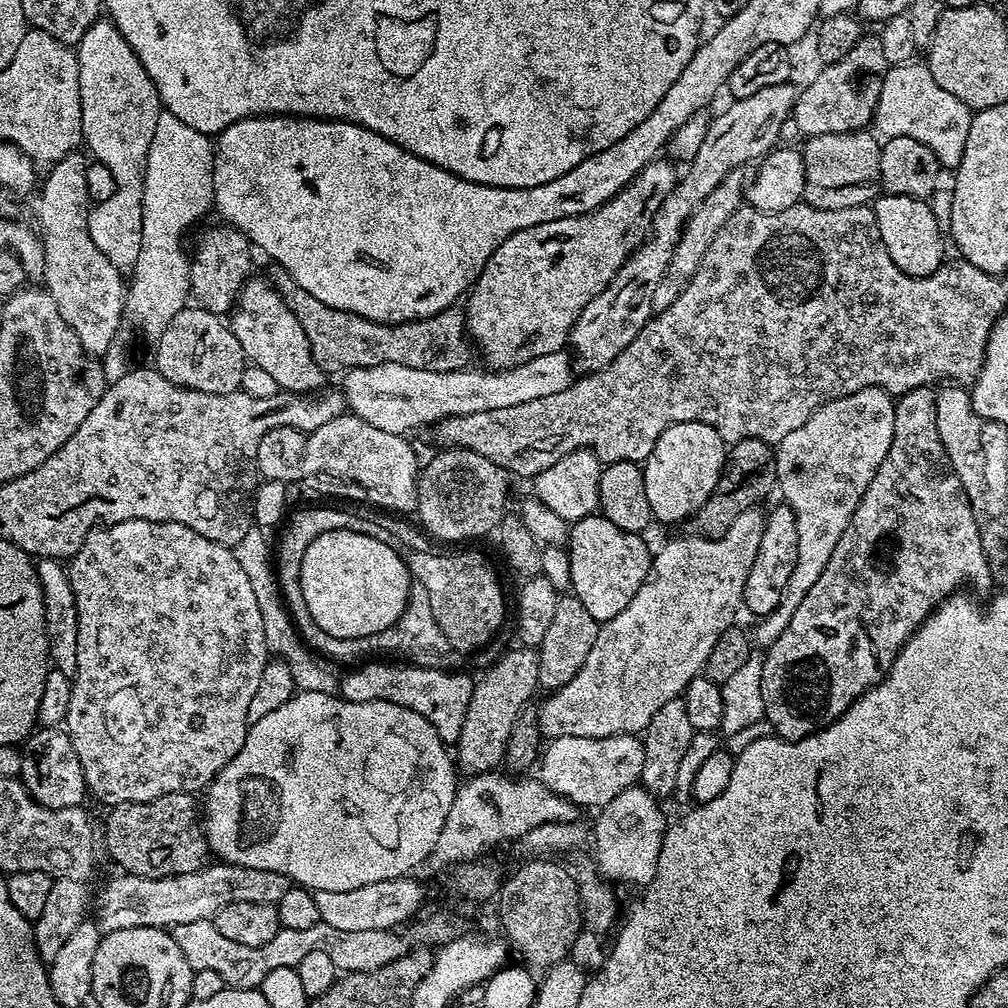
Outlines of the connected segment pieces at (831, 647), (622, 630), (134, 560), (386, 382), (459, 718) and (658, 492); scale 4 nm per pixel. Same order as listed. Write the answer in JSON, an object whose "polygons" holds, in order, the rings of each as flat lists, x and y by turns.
{"polygons":[[[931,387,911,388,903,396,896,400,896,413,894,414,894,438,890,442,890,450,886,458,882,458,882,466,874,474,870,486,866,486,866,494,858,502,842,538,838,538,838,546,834,546,834,554,830,556,830,562,826,564,826,570,822,572,818,582,810,588,810,594,802,598,798,610,794,610,794,618,790,618,790,624,782,634,763,653,762,662,762,706,764,707,764,720,769,724,771,731,782,740,801,740,821,728,827,728,843,714,853,702,869,692,875,684,879,684,886,675,886,670,892,667,896,656,900,653,905,642,912,633,948,599,963,584,977,584,980,588,993,587,994,577,992,567,988,565,988,556,984,553,982,538,980,537,980,522,977,520,972,504,968,501,968,495,964,489,960,475,954,470,946,450,942,446,942,438,938,434,938,422,936,421,936,392]],[[759,507,738,514,734,526,724,536,707,540,705,536,683,534,677,540,655,549,652,565,634,598,614,618,600,624,596,645,586,654,582,670,566,686,555,689,541,706,538,724,548,738,606,738,640,734,650,718,665,702,677,699,693,678,701,675,714,642,727,628,733,627,736,611,744,603,744,587,748,568,754,566,758,546,762,542,765,513]],[[126,520,97,526,88,532,78,554,72,557,67,573,77,604,77,672,71,678,70,710,63,727,81,762,87,791,107,806,115,806,150,802,171,792,196,794,207,789,209,781,232,761,238,750,242,750,248,733,250,701,254,699,254,690,258,690,258,682,262,682,264,667,270,663,262,613,258,611,250,581,242,566,238,566,235,551,210,538,202,538,202,534,178,522,153,524,150,520]],[[530,358,530,362,513,368,483,370,484,372,479,372,475,366,462,368,458,372,435,372,418,370,414,366,402,366,398,362,386,362,378,366,347,369,343,373,342,393,347,411,351,415,362,418,362,422,370,422,370,426,378,426,378,430,386,430,386,434,404,436,411,428,420,428,428,423,431,425,447,416,476,414,482,410,500,410,502,406,516,406,518,402,530,402,530,398,558,394,558,390,566,390,574,379,574,368,566,368,566,361,569,359]],[[364,662,345,671,348,672,345,676,339,677,338,692,343,699,355,704,385,700,414,710,414,714,422,714,422,718,426,718,426,722,434,726,445,745,452,746,460,738,474,683,473,677,460,671,419,668,418,665,407,662]],[[701,420,669,424,642,464,646,502,650,502,653,517,664,524,676,524,693,516,708,501,726,470,724,451,726,445,718,430,706,426]]]}

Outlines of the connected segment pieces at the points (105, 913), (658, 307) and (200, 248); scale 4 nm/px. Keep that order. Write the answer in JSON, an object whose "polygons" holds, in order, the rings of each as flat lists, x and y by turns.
{"polygons":[[[212,862,197,872,166,878,116,874,100,892,100,909,97,910,95,919,104,932,113,932,115,928,171,930,186,922,212,920,218,910,222,910,222,906,230,906,230,902,275,905,289,887,290,881,282,874,274,874,274,870,254,870,223,862]],[[738,170,728,173,719,186,714,188,706,199,695,207,690,217,686,220,683,225,683,232,672,252,669,268,654,292,653,313,659,314,664,312,679,298,684,290,684,285,697,272,697,268,701,264,701,260,705,256,710,242,716,236,718,229,741,207,746,190,746,178,744,180,741,174,742,172]],[[216,222,213,228,206,229,196,244,196,253,191,253,188,266,191,295,195,303,201,308,210,310,215,316,227,317,235,309,240,289,249,279,252,252,254,253,253,245,232,225]]]}

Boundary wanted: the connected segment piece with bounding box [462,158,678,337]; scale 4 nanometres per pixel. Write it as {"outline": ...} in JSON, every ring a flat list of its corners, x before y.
{"outline":[[657,158,645,166,614,199,598,206,593,212,545,224,535,224,507,236,494,250,494,254,490,254,490,258,484,263,484,269,480,271,480,275,476,277,467,293,468,305,463,305,462,311,469,337,484,330,484,316,486,322,492,322,492,326,496,324,500,330,506,330,504,326,574,327,582,310,586,310,588,303,604,292,604,288,615,278,616,272,628,260,628,256,643,243,649,233,653,213,657,209,656,199,667,195,677,184,677,179,678,172,675,172,663,158]]}

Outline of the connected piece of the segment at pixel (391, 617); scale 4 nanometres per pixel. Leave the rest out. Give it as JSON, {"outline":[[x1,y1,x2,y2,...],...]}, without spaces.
{"outline":[[352,526,318,534,318,538,306,546,300,567,302,598,306,598,306,610,310,610,310,618,314,618,319,628,334,638,349,640,381,632,396,623,408,605,410,575,405,557,394,549,392,544,380,542,378,538,356,533]]}

